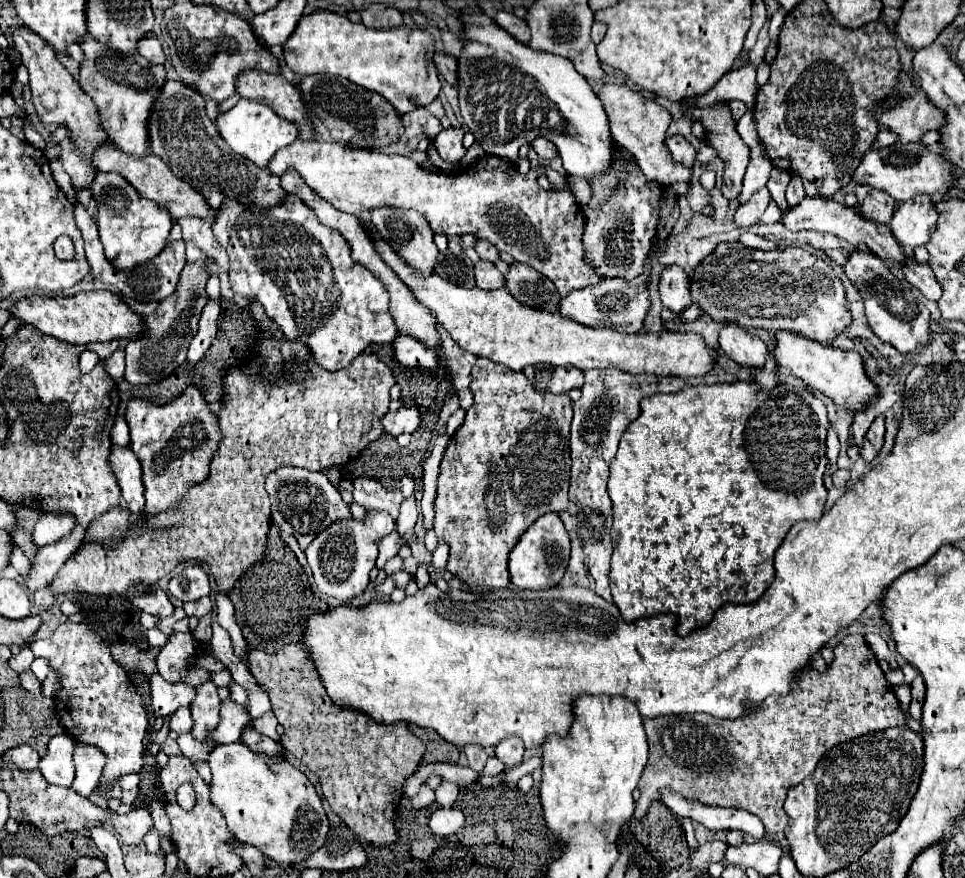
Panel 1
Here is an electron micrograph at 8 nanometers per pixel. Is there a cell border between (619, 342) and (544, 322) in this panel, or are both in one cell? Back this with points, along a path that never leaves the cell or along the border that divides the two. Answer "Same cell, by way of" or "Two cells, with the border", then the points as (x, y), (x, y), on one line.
Same cell, by way of (582, 333)

